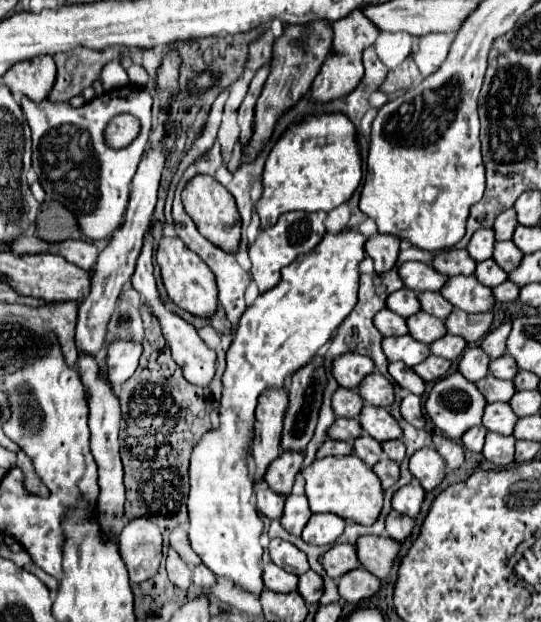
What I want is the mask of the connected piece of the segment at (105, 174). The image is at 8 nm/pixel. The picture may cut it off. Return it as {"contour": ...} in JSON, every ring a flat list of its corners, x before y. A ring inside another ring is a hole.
{"contour":[[126,85,106,91,78,109,50,99,34,103,26,97,20,99,20,107,32,129,32,169,36,171,46,195,66,205,78,217,80,229,88,239,108,239,124,219,130,197,130,183,148,143,152,119,150,93,140,85],[118,113,136,115,142,123,142,131,130,149,116,151,106,147,102,133,106,123]]}

